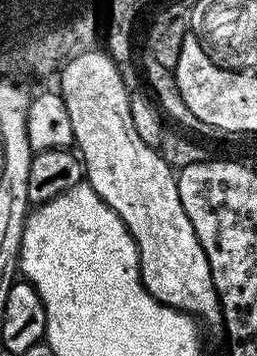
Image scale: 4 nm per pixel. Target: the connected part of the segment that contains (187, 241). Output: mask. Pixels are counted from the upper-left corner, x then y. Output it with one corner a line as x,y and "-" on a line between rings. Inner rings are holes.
84,48
73,53
58,74
58,93
66,100
66,112
70,112
74,146
83,161
87,185
95,194
102,196
104,203
124,221
131,232
136,250
140,253
140,279
146,292
150,292
150,296
162,304
172,306
183,314
191,314
205,327
223,327
224,313
220,311
220,297
214,288
214,276
210,272
206,252
202,252
202,244
194,232
194,224
190,224
190,216
186,216
182,208
176,187
177,175
163,159
159,149
146,144
138,136
131,116
130,89
120,75
121,67
103,49
90,49

